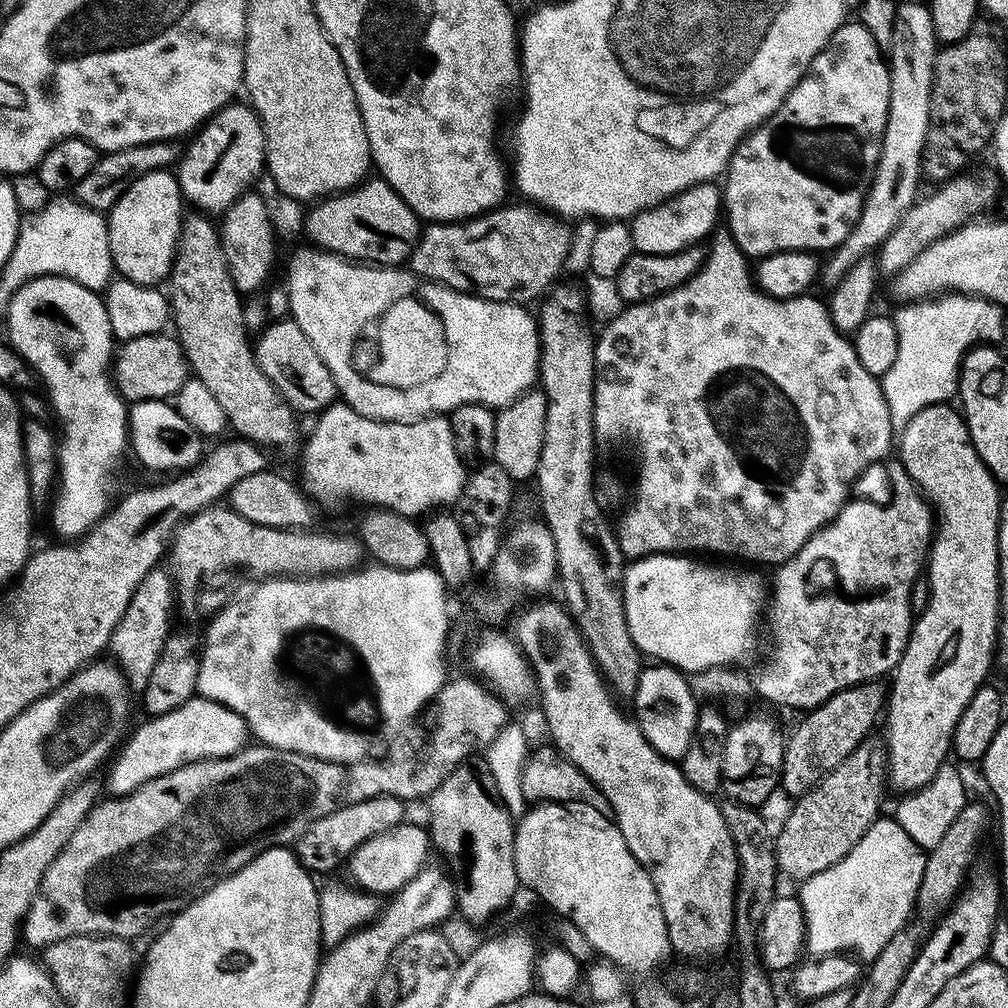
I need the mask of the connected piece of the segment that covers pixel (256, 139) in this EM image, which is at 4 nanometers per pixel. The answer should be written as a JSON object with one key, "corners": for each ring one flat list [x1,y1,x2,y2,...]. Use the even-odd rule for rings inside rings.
{"corners":[[233,102,226,108,220,109,211,120,207,121,195,133,193,142,189,148,183,149,182,155,178,160,178,179,180,181,180,194,185,201,193,204,193,209,199,210,204,214,222,214,234,203,239,196,253,187,252,183,259,178,260,172,265,171,264,163,264,131,260,125,260,117,256,115,254,109,247,103]]}

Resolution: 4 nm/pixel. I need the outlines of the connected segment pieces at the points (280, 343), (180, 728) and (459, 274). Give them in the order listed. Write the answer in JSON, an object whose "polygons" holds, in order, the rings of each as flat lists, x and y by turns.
{"polygons":[[[291,318,269,323,259,336,260,341,255,341,254,344,256,361,262,374,266,374,272,385,279,390,285,404,300,414,319,414,337,403,338,393,334,386,334,378,330,370,326,370,326,362,318,358,318,350,310,346,310,338,302,334,302,330]],[[193,698,178,706,178,710,170,710,170,714,153,716,145,721,136,733,133,731,123,741,118,755,111,761,112,773,108,776,108,784,106,780,106,788,112,796,124,796,162,774,170,774,170,770,193,764,195,760,221,760,223,756,232,756,250,740,247,720,234,710,203,698]],[[528,202,519,203,494,208,470,220,429,223,421,231,420,241,412,251,411,271,421,281,445,284,447,288,480,296,483,300,523,305,527,305,528,300,539,301,561,279,560,271,572,248,572,232,568,229,571,227,543,207]]]}

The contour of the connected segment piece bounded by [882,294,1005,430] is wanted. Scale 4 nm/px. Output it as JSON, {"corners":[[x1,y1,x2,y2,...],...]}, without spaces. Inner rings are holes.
{"corners":[[940,294,935,298,904,302,899,307,900,309,894,312,898,330,898,355,894,358,894,366,890,366,890,370,886,370,886,374,882,377,882,383,893,429,903,430,910,422,910,418,914,418,914,414,926,410,926,406,943,404,951,401,957,395,960,364,964,361,965,352,970,348,1000,342,996,340,1000,340,1004,336,1005,309,980,296,963,294]]}

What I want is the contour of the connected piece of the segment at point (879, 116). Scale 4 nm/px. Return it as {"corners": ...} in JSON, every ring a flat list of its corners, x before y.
{"corners":[[859,22,841,24,839,30,829,38,828,45,812,59,811,64,808,66,807,74,792,87,790,94,778,106,778,110,772,117,764,121,760,127,753,128,744,137,743,142,738,145,735,154,732,155,732,160,727,166,726,175,723,177,723,180,725,179,724,184,722,183,722,212,726,220,728,216,727,231,734,238,737,246,743,250,745,256,763,258,775,252,815,252,824,254,829,250,835,250,840,247,842,241,855,228,864,205,864,199,868,197,868,188,872,184,872,179,878,166,889,106,890,78,888,77,885,53,874,42,870,30,866,30,864,24]]}

